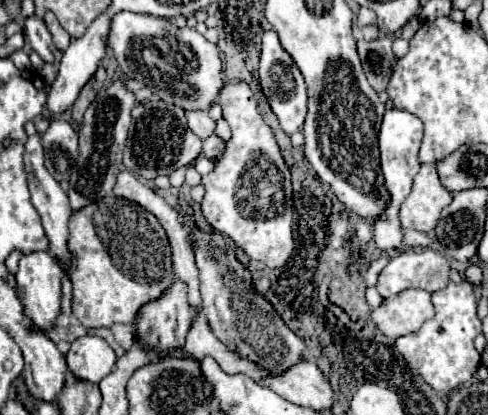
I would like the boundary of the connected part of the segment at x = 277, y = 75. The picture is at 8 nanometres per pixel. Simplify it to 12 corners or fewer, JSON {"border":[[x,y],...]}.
{"border":[[274,30],[262,36],[262,92],[286,134],[306,118],[306,82]]}

